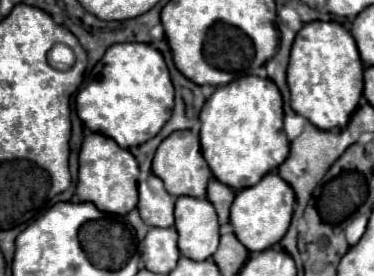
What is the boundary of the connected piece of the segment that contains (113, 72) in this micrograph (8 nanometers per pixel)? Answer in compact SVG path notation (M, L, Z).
M117 43L93 67L89 83L75 95L79 119L95 133L107 135L123 149L139 147L155 137L171 117L173 83L163 55L145 43Z

